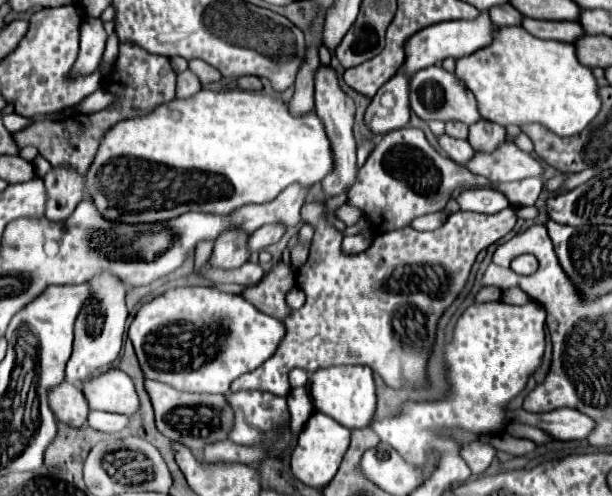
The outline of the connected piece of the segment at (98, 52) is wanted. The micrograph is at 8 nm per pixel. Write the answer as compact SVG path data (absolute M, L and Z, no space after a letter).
M91 17L85 19L81 25L81 51L69 73L69 79L91 75L99 67L105 51L105 41L107 33L103 29L103 21Z

